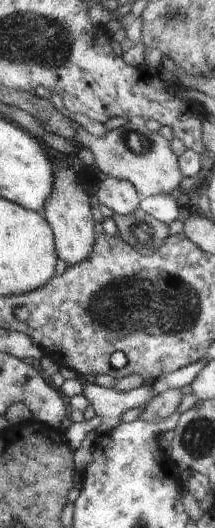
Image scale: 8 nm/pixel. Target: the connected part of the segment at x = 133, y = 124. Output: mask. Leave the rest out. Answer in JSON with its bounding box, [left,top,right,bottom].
[76,120,184,198]

